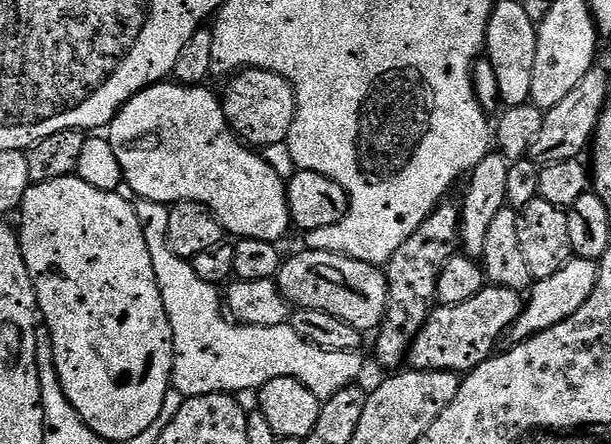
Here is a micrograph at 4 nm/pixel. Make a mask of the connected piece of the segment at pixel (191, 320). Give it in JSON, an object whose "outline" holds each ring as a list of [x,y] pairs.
{"outline":[[[122,182],[117,189],[117,194],[124,197],[134,205],[137,216],[140,217],[141,228],[144,229],[144,239],[147,242],[148,253],[151,254],[152,267],[156,272],[160,285],[160,297],[164,301],[164,309],[170,318],[172,325],[172,337],[174,338],[174,374],[172,387],[175,392],[179,391],[182,397],[191,395],[217,395],[219,393],[239,393],[238,391],[250,391],[262,387],[268,381],[276,377],[292,376],[300,380],[316,397],[323,401],[332,398],[340,389],[349,387],[359,382],[358,374],[362,371],[361,354],[358,351],[323,351],[313,352],[314,359],[294,359],[290,367],[282,367],[282,343],[274,339],[276,335],[273,327],[255,328],[239,325],[231,321],[224,311],[224,299],[219,288],[208,281],[200,281],[194,272],[194,264],[187,259],[176,257],[168,245],[168,222],[170,207],[160,202],[152,202],[138,198],[138,194],[126,182]]]}

